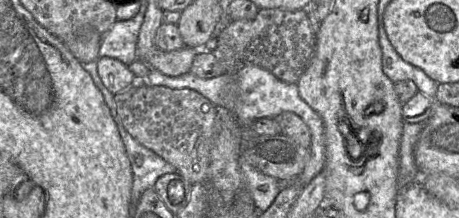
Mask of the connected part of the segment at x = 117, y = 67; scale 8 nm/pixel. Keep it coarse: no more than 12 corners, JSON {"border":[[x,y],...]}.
{"border":[[99,57],[97,71],[113,95],[137,83],[128,66]]}

